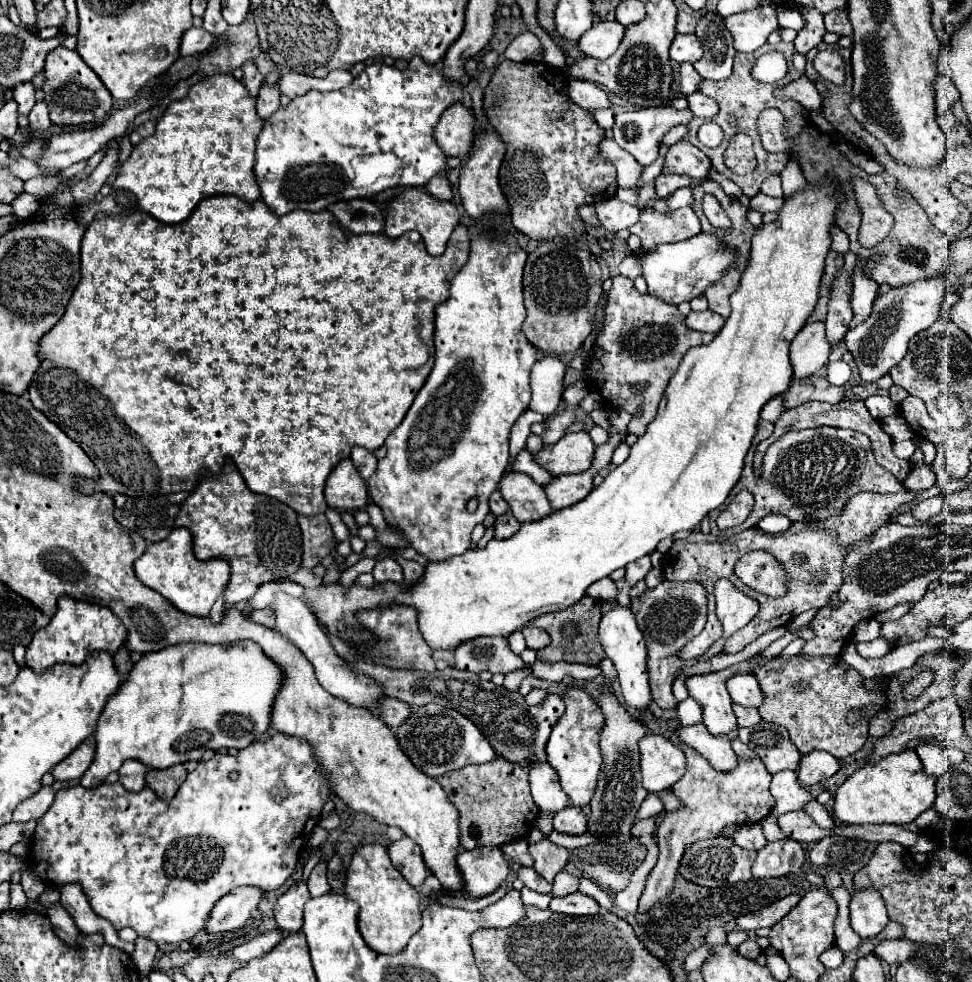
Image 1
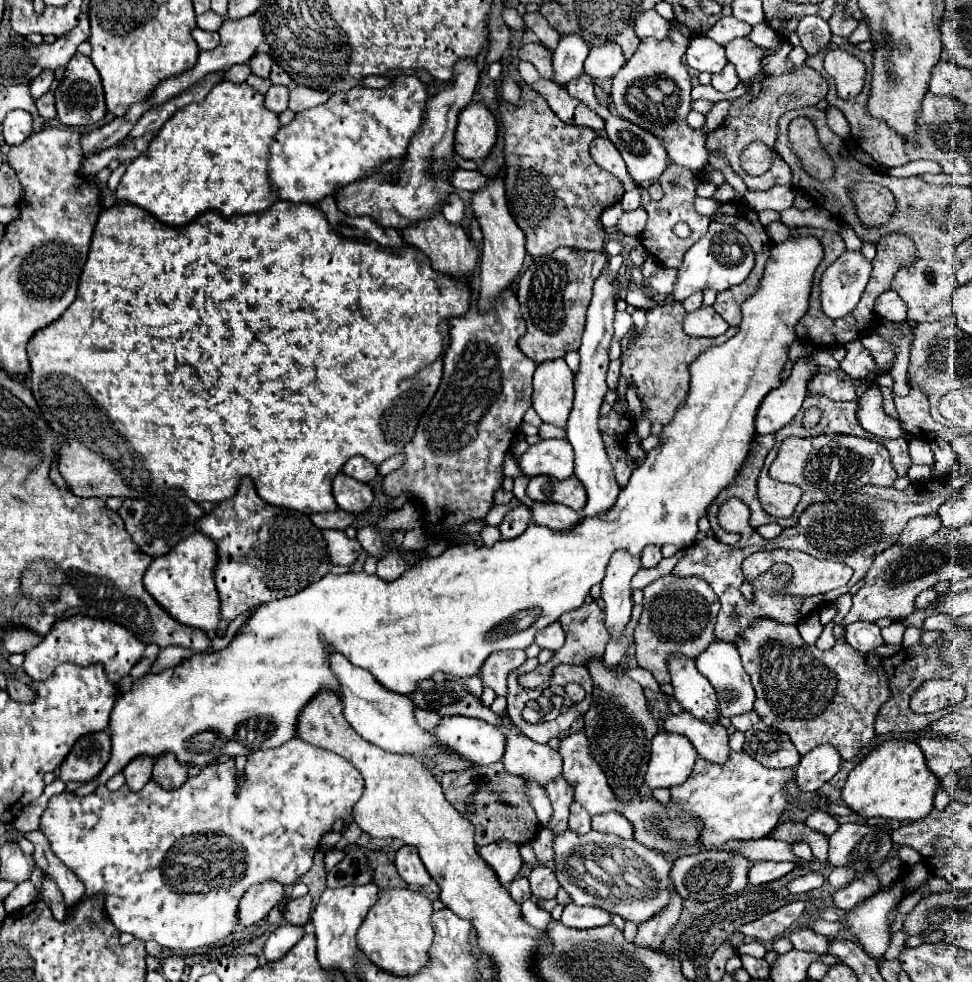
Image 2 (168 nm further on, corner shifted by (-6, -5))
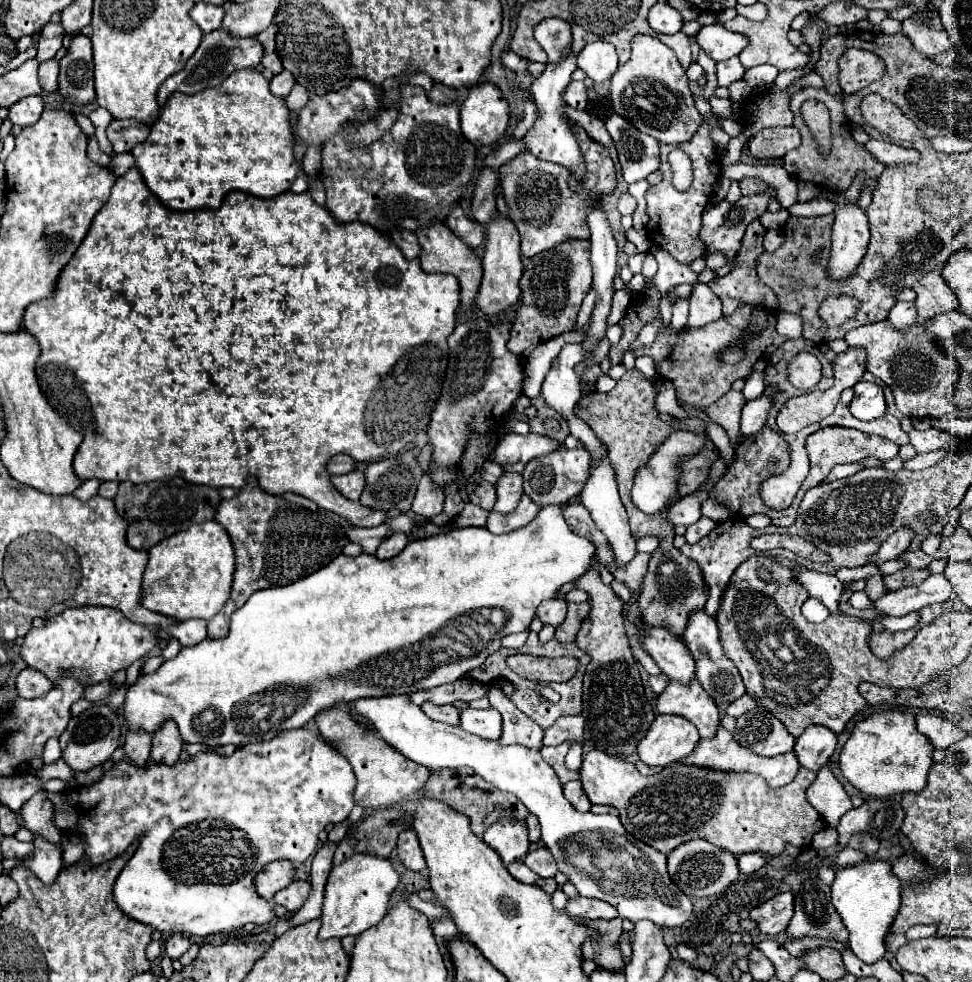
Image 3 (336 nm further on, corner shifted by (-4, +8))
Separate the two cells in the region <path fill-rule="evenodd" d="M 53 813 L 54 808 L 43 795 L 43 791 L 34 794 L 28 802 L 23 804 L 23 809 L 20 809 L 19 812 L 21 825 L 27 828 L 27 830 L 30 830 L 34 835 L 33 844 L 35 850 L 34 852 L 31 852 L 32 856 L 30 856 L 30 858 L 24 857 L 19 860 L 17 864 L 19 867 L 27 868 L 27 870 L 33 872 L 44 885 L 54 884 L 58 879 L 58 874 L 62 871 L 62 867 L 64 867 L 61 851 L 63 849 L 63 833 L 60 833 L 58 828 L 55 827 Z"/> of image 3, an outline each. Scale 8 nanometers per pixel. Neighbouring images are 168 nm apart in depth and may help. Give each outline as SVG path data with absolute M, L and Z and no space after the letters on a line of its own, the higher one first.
M40 791L23 804L23 809L19 812L20 823L33 835L42 836L43 840L61 851L63 833L55 827L53 813L54 808L43 795L43 791Z
M34 835L34 852L30 858L23 858L18 861L19 867L27 868L38 877L44 885L54 884L58 879L58 874L64 867L62 851L54 845L43 840L42 836Z

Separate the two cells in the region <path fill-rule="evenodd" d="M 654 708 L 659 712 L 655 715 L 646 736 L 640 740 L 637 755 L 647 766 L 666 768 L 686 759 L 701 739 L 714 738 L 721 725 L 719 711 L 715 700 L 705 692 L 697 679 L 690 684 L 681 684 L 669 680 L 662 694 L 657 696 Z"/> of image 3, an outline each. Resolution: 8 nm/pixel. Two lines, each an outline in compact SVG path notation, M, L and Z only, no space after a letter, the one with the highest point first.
M697 679L690 684L669 680L654 708L659 714L678 715L692 722L701 739L714 738L721 725L715 700L705 692Z
M658 713L638 744L637 755L647 766L664 769L686 759L699 740L696 726L686 718Z

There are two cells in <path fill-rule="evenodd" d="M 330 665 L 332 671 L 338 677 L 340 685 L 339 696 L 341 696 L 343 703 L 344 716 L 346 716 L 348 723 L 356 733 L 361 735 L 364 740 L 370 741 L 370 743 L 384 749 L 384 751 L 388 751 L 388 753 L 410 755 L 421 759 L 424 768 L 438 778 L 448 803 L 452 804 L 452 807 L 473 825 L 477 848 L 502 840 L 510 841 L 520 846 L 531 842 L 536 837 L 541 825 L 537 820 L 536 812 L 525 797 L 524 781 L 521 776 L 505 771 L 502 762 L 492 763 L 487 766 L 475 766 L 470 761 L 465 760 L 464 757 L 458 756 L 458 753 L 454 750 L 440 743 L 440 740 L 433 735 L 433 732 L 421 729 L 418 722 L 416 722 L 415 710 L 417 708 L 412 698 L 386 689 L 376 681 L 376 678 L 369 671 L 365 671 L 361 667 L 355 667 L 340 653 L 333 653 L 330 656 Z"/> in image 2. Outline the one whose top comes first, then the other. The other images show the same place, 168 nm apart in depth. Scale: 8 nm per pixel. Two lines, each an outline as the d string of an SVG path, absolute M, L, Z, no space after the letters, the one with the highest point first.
M333 653L330 656L330 665L338 677L339 696L341 696L343 703L344 716L364 740L370 741L388 753L410 755L421 759L424 768L436 778L448 772L459 773L475 766L464 757L458 756L454 750L440 743L433 732L421 729L416 722L415 710L417 708L412 698L386 689L376 681L376 678L369 671L355 667L340 653Z
M502 762L476 765L459 773L448 772L438 780L448 803L473 825L477 848L502 840L520 846L531 842L538 834L541 825L525 797L523 778L505 771Z

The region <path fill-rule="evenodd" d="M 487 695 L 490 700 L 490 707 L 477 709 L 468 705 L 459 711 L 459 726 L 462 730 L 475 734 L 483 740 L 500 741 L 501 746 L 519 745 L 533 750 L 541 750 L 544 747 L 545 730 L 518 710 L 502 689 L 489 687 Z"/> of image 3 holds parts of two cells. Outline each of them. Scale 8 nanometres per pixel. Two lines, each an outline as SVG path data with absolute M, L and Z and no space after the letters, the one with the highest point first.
M489 687L487 695L490 707L498 710L503 718L503 732L499 739L501 746L519 745L533 750L544 747L545 730L518 710L502 689Z
M468 705L459 711L459 726L483 740L499 741L503 732L503 718L492 707L477 709Z

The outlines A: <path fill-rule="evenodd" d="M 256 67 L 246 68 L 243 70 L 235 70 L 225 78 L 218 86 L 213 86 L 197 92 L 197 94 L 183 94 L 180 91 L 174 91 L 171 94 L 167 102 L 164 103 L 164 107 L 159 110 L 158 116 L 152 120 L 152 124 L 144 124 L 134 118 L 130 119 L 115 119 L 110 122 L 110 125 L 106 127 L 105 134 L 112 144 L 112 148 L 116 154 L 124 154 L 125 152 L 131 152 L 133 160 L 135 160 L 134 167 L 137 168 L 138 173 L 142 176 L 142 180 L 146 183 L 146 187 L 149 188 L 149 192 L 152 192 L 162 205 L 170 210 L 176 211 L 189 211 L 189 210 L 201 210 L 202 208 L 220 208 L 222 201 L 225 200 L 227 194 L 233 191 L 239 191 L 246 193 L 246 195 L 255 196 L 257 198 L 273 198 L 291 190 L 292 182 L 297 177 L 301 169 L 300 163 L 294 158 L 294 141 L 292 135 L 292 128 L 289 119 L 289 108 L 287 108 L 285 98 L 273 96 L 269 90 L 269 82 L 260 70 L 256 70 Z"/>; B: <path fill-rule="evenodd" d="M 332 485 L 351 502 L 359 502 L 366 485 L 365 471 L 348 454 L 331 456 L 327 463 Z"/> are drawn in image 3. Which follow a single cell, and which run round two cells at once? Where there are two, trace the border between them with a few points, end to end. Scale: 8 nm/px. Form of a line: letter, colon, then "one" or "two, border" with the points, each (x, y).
A: two, border (151, 124), (147, 136), (131, 151)
B: two, border (359, 467), (347, 473), (331, 475)

